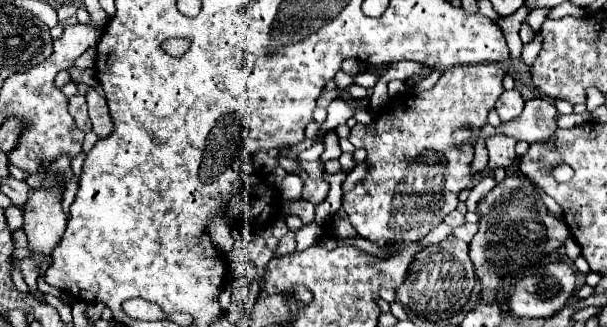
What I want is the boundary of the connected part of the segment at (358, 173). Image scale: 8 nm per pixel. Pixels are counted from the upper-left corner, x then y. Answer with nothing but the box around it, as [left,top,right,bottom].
[343,163,367,191]

